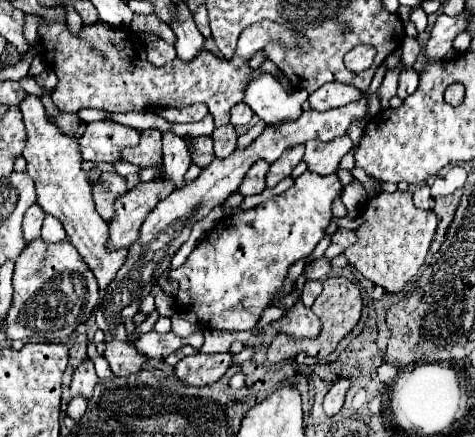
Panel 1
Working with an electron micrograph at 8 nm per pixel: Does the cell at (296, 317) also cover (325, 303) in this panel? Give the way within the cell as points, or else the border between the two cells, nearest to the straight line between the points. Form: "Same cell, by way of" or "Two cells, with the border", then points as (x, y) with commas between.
Two cells, with the border (266, 346), (271, 344), (277, 333), (280, 332), (300, 338), (316, 337), (320, 333), (321, 324), (311, 308)

